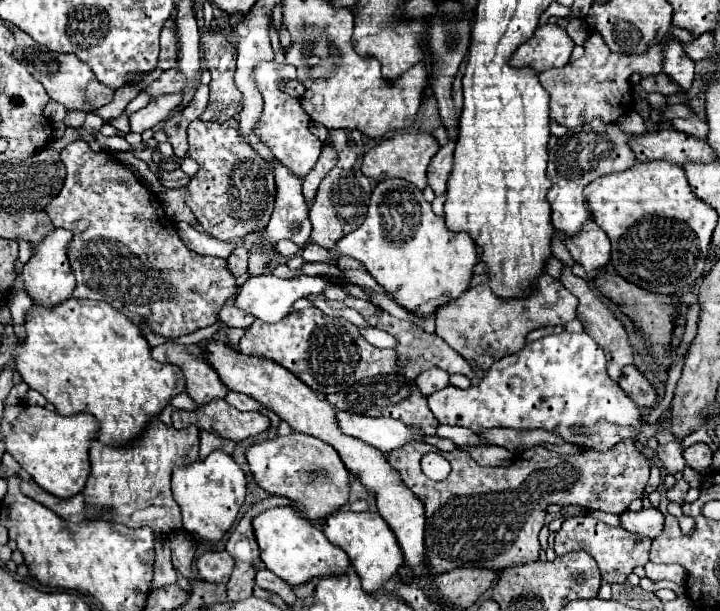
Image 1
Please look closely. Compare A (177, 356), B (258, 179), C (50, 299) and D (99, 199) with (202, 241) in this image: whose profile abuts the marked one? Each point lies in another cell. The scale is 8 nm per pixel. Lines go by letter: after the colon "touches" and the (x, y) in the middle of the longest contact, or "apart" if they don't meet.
A: apart
B: touches (222, 239)
C: apart
D: touches (192, 249)

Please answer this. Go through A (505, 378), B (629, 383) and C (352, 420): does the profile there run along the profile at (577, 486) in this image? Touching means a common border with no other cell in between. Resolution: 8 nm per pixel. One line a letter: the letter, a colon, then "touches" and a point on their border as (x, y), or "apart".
A: touches (610, 447)
B: apart
C: touches (403, 445)

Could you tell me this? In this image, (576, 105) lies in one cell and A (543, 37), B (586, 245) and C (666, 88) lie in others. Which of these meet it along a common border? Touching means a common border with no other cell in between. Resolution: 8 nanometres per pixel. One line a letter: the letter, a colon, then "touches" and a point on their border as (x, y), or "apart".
A: touches (554, 67)
B: apart
C: touches (652, 74)

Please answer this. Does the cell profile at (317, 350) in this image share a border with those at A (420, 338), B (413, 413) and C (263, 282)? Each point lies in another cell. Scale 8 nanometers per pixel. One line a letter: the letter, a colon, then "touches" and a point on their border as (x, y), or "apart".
A: touches (397, 360)
B: touches (376, 376)
C: touches (271, 322)

